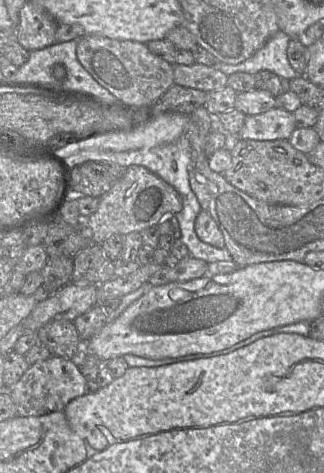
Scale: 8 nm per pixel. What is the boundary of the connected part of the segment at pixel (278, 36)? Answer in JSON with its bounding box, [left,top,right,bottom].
[213,30,299,80]

